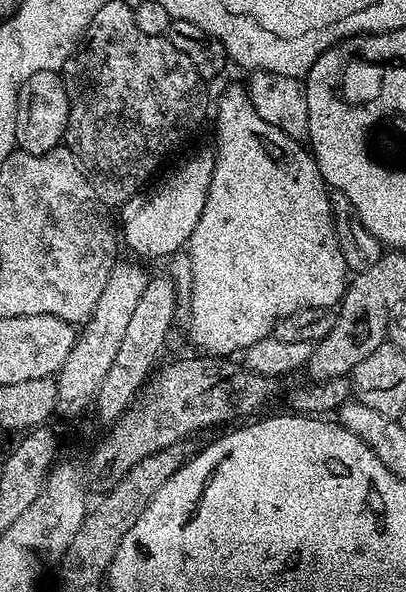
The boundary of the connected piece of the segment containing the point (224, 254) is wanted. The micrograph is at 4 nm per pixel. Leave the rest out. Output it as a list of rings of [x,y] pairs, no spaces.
[[[242,85],[231,86],[219,98],[215,106],[215,167],[210,184],[207,185],[205,208],[197,220],[197,228],[193,228],[189,253],[193,264],[193,280],[189,297],[191,297],[191,338],[200,346],[202,353],[207,356],[231,356],[246,352],[257,340],[272,337],[275,325],[281,318],[289,316],[289,312],[297,312],[301,308],[334,307],[343,297],[347,288],[349,271],[341,256],[341,248],[335,235],[335,219],[331,217],[331,199],[329,187],[324,182],[317,168],[314,157],[306,145],[293,141],[285,132],[273,128],[273,124],[265,124],[261,116],[253,108],[246,89]]]

